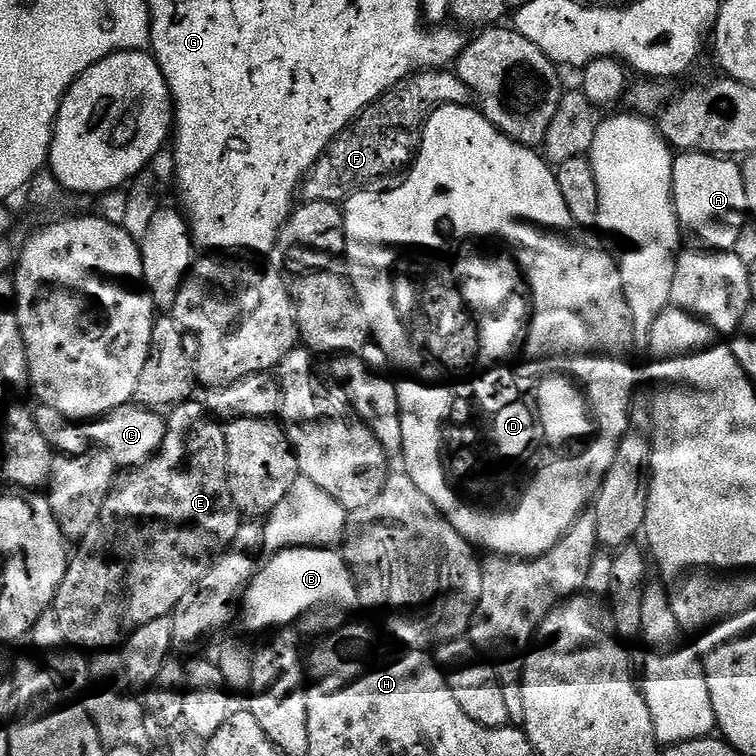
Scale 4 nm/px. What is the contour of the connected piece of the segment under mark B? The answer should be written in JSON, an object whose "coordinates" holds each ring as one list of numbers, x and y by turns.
{"coordinates":[[284,548,271,557,268,565,257,571,256,577,248,583,242,601,242,620,252,632,268,632,271,628,284,628,296,624,308,616,312,628,320,628,327,620,336,620,347,612,357,611,356,583,343,555,332,548]]}

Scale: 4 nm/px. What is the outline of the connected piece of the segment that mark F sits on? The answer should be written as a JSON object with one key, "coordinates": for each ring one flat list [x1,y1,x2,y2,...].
{"coordinates":[[420,70,406,77,392,91,378,97,343,132,330,142,327,150,308,171,302,185,305,201,340,204,355,192,367,189,375,180,391,174,395,168,407,169,420,151,424,123,442,104,467,105,472,91,452,70]]}

